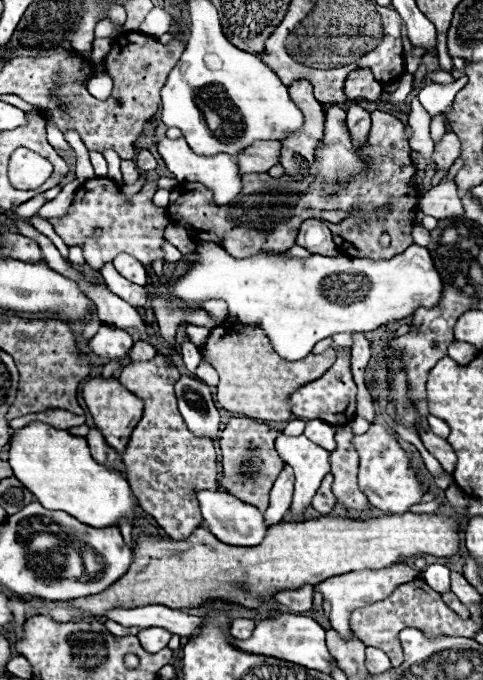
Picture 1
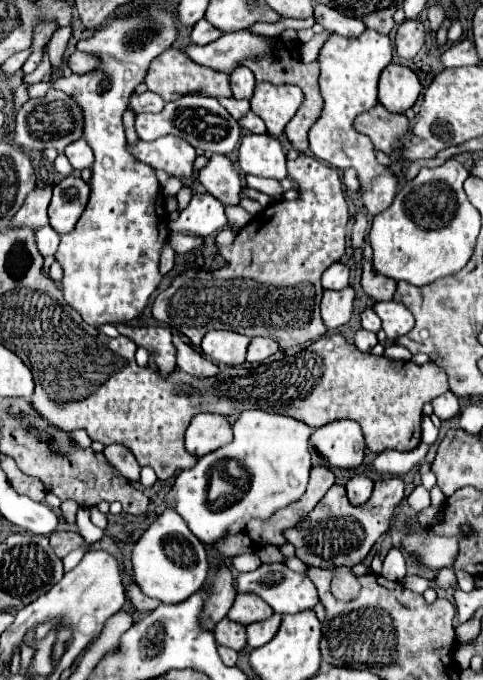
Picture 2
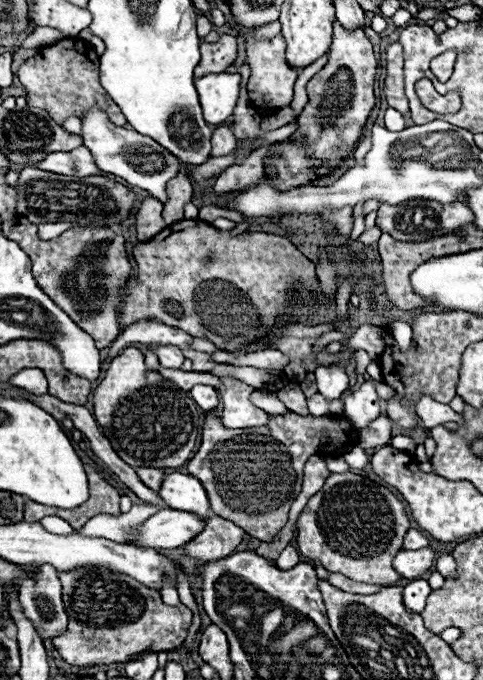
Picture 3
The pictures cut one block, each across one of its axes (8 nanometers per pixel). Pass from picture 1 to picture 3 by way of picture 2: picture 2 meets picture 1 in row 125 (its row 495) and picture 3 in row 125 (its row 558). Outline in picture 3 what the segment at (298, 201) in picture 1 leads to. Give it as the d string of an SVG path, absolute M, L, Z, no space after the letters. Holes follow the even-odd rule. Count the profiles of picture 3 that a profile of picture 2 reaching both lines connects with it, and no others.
M334 20L334 40L326 66L308 82L308 104L298 116L300 128L290 136L290 140L304 132L308 154L320 158L324 164L334 166L342 158L348 158L362 136L362 128L370 110L374 108L374 78L376 78L376 56L370 40L362 30L346 30L338 20Z

